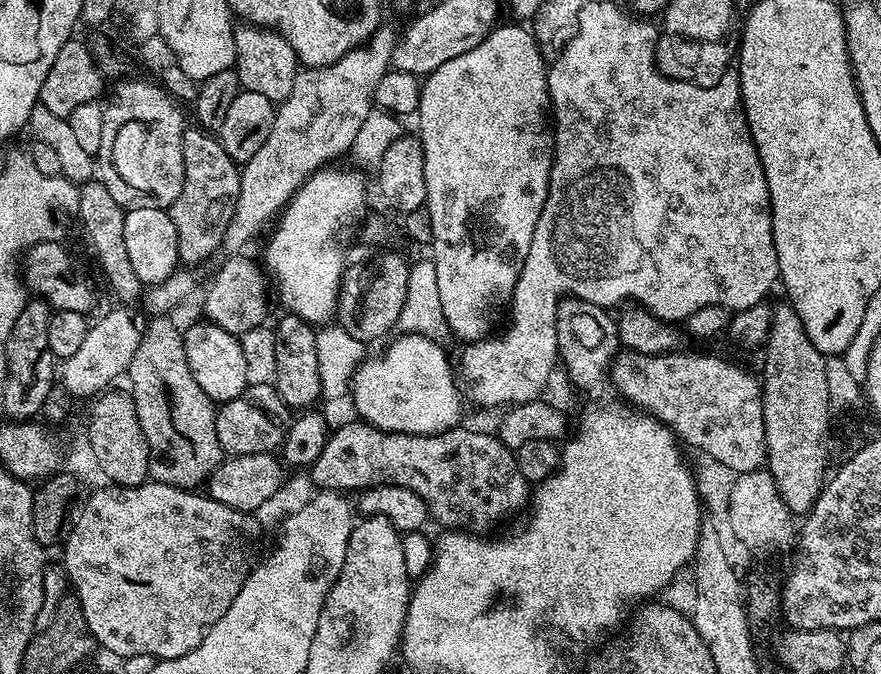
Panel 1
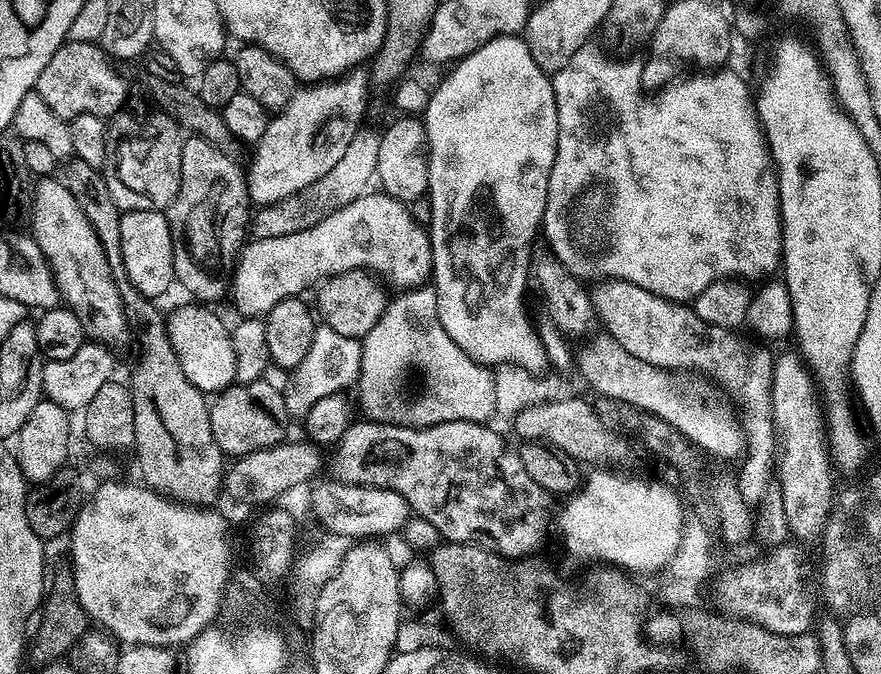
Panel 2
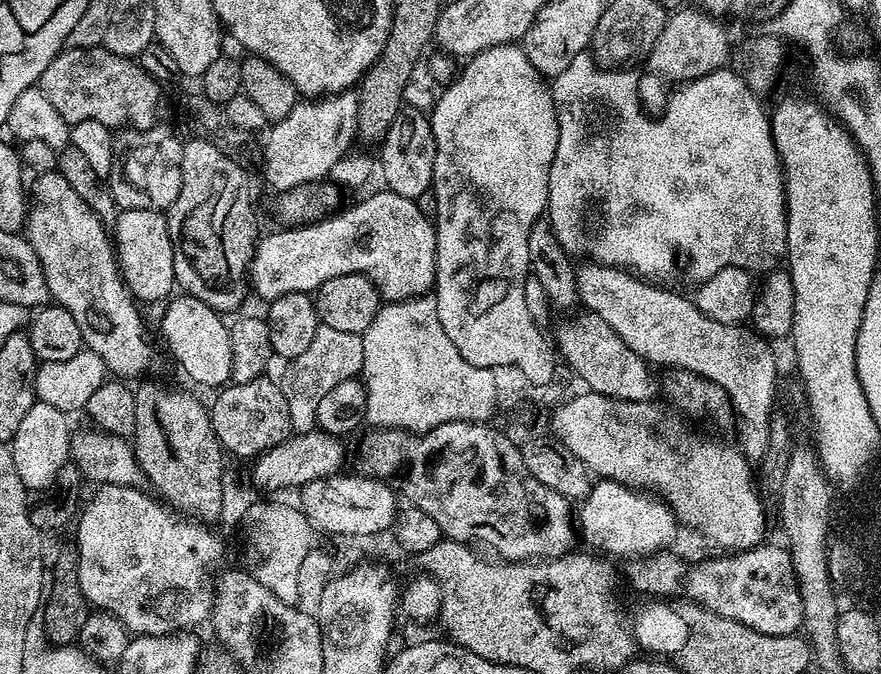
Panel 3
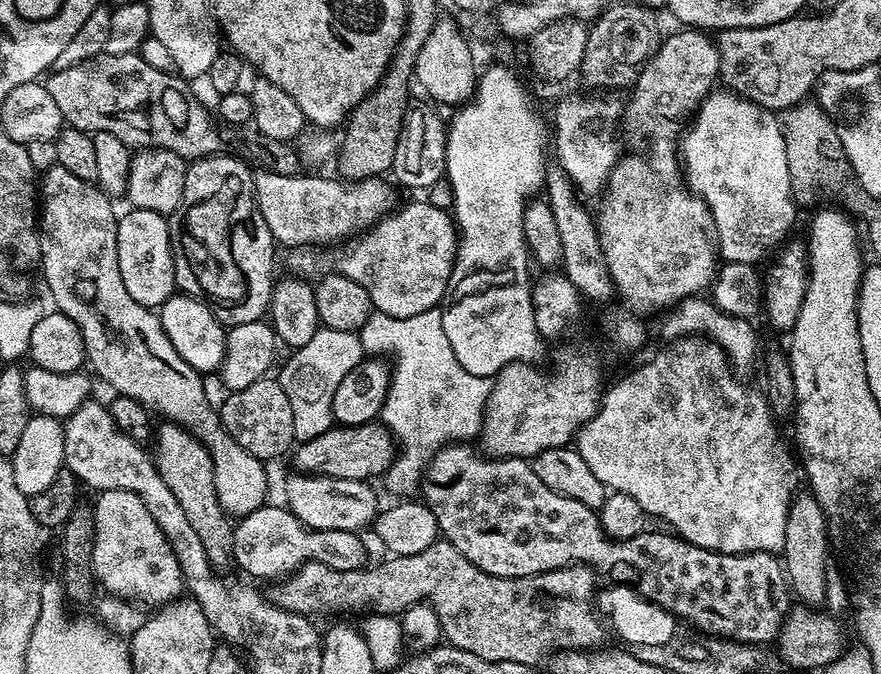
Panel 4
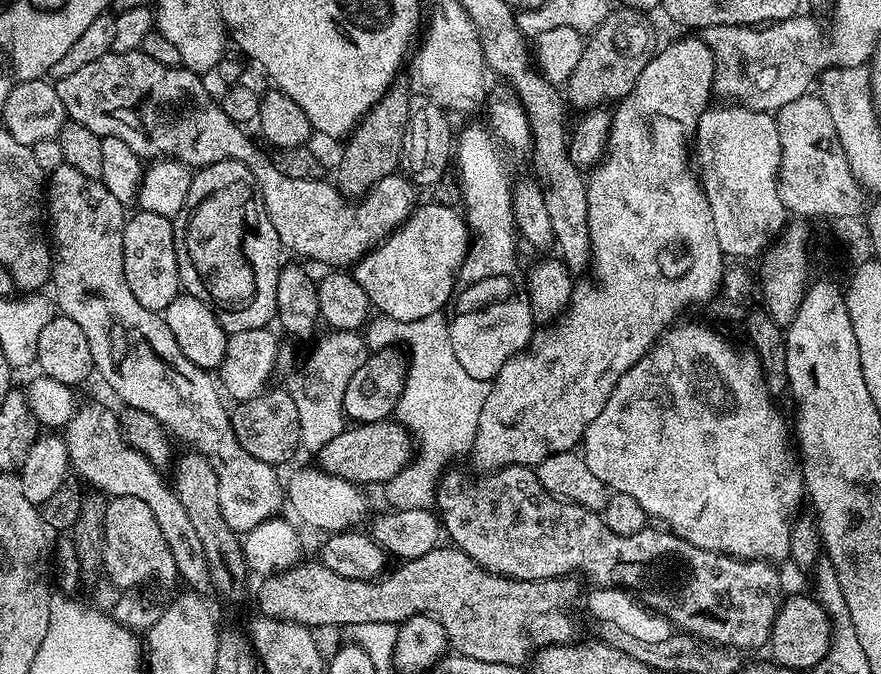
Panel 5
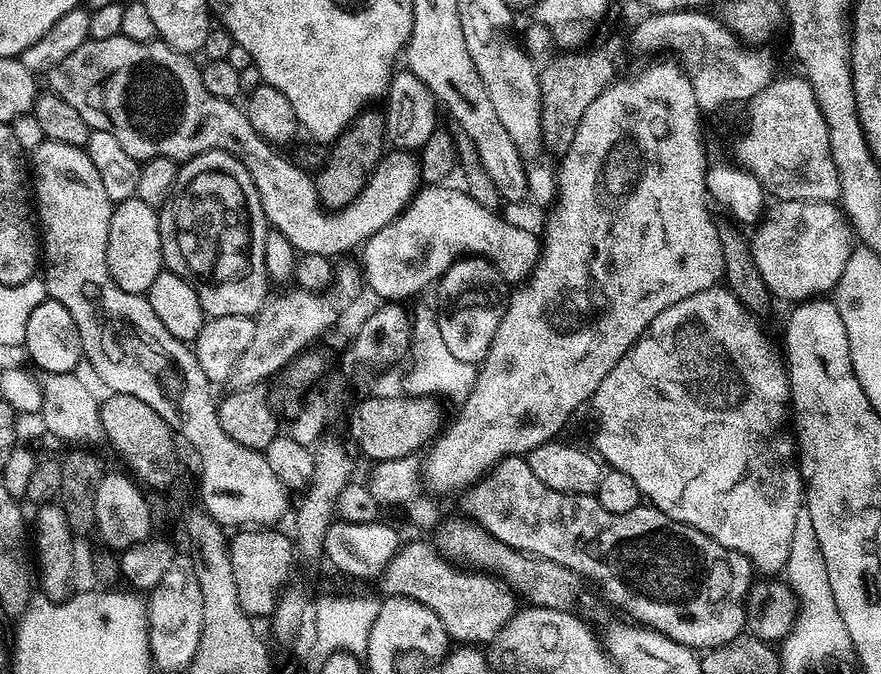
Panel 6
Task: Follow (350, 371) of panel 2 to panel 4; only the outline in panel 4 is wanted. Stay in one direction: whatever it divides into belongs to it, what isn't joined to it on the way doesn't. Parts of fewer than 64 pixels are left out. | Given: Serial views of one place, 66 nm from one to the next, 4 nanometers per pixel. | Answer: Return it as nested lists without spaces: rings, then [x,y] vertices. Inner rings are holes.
[[[323,326],[290,354],[292,356],[283,364],[276,379],[290,401],[297,441],[304,443],[313,440],[333,427],[333,396],[346,374],[361,363],[365,354],[357,333]]]

